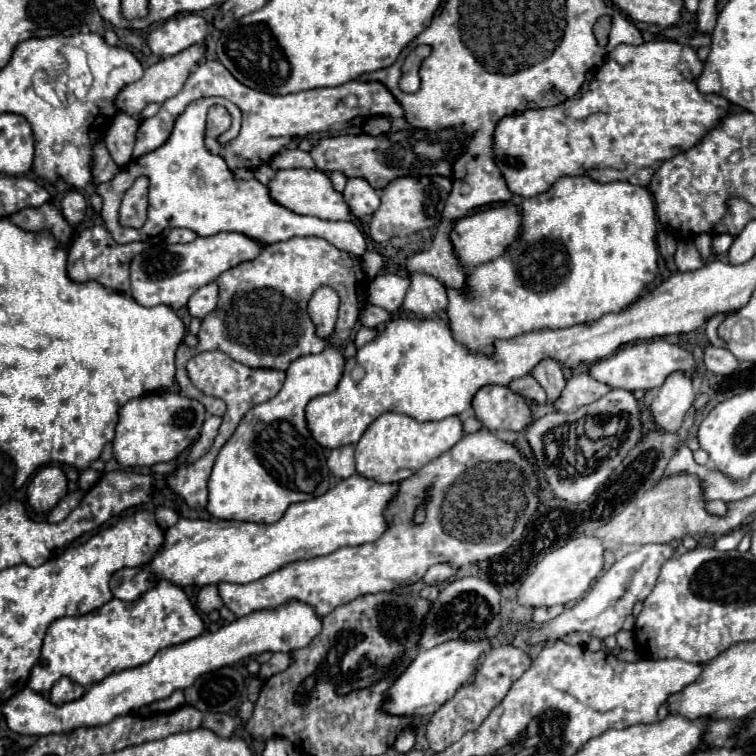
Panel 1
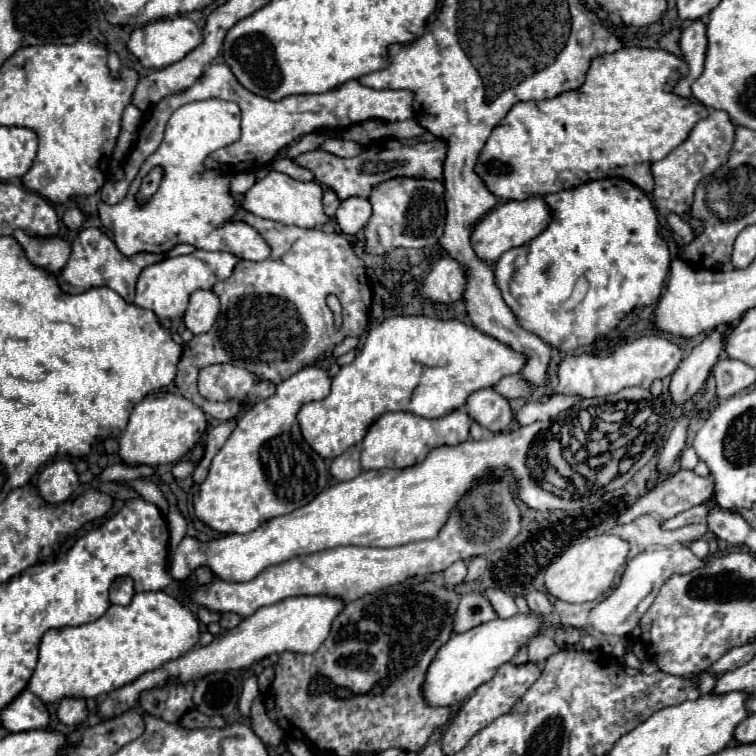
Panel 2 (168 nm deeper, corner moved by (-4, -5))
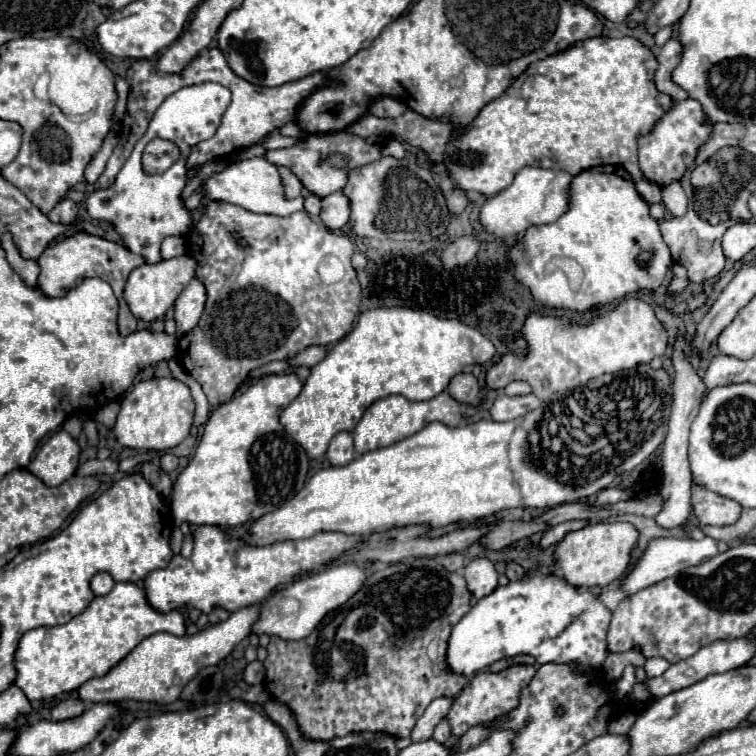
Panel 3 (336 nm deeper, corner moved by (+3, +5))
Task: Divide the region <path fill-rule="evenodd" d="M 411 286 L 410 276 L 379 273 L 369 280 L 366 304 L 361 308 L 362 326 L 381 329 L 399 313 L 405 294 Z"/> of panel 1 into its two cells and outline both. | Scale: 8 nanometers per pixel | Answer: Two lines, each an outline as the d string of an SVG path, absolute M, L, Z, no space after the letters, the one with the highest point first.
M379 273L369 280L366 302L397 314L410 286L409 275Z
M366 303L361 308L359 320L362 326L381 329L394 316L395 313L385 310L383 307L376 307L376 305Z

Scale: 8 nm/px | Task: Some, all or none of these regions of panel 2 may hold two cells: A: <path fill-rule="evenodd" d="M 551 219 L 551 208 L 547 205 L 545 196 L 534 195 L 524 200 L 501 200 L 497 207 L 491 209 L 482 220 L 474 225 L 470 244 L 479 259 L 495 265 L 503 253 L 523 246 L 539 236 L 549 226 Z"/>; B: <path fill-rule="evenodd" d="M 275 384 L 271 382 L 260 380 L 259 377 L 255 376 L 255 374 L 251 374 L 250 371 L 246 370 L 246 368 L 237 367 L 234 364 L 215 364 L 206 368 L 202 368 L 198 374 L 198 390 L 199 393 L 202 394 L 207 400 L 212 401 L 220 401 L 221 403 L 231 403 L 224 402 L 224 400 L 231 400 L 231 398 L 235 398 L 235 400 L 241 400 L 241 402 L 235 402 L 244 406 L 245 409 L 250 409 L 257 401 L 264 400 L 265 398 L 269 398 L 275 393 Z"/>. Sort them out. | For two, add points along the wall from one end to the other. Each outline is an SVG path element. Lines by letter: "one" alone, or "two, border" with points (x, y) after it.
A: one
B: one

